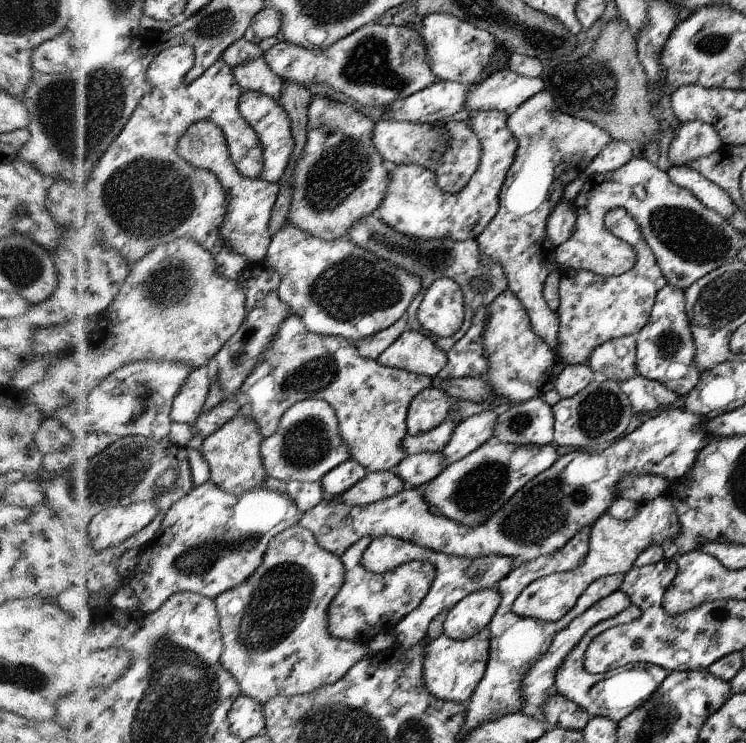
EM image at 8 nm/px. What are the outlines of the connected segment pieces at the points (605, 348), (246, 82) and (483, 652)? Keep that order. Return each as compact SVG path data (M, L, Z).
M635 335L614 338L592 352L588 365L598 378L626 382L637 375L637 349L638 338Z
M265 58L238 66L235 69L235 75L244 92L262 92L262 94L268 94L278 101L282 98L285 80L272 70Z
M488 626L466 640L452 640L444 634L428 640L424 648L424 684L440 700L452 700L468 705L487 670L490 648L491 631L488 630Z

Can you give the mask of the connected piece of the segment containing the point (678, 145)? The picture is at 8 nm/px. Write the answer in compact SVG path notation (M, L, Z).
M702 121L679 122L674 133L669 145L673 166L686 166L686 162L710 156L723 146L715 126Z

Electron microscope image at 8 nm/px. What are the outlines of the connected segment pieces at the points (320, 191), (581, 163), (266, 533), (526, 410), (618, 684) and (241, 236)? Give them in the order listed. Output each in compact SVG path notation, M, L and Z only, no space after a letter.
M316 94L309 117L309 141L304 154L298 158L294 172L294 204L288 218L296 228L310 232L326 242L334 242L346 238L348 230L352 230L356 222L379 208L384 194L388 192L392 174L384 167L386 160L372 142L376 123L372 122L366 111L356 108L351 102L335 101L324 94Z
M546 90L535 94L534 97L519 106L514 113L508 115L508 127L510 132L514 134L514 138L518 140L515 161L510 166L508 176L506 176L504 186L500 191L498 214L476 240L482 254L503 268L509 289L519 297L520 302L527 308L535 333L539 335L539 338L544 338L544 342L548 342L548 346L552 346L552 350L558 353L559 314L548 306L546 296L543 294L544 282L548 280L548 276L552 272L559 270L556 263L556 248L548 239L548 218L551 217L555 206L563 200L562 194L566 185L585 172L586 166L610 145L612 138L608 131L596 126L595 123L562 113L556 107L550 92Z
M210 478L170 509L157 537L141 548L140 566L131 575L131 579L125 580L125 586L132 588L140 598L139 614L156 614L178 592L192 591L216 599L228 590L248 582L262 565L271 542L279 534L302 522L304 516L306 513L287 491L268 490L264 487L248 490L238 496L226 492Z
M538 397L509 406L498 414L494 437L504 444L544 446L554 440L555 416L552 416L552 408Z
M632 605L628 610L620 612L618 616L614 616L610 620L603 620L598 625L592 626L584 634L582 640L568 652L568 656L562 662L562 666L558 668L558 672L554 676L554 691L564 696L564 698L578 703L592 717L604 716L612 718L616 723L619 723L636 708L642 706L663 684L664 678L668 677L670 672L664 670L664 667L656 666L652 663L628 663L609 675L592 674L586 669L587 647L596 636L599 636L606 629L634 622L640 616L642 616L642 610L636 605Z
M210 119L196 122L186 134L182 135L180 154L194 166L214 171L226 189L229 208L222 230L224 244L244 254L250 267L258 262L264 262L268 258L273 241L271 222L282 190L281 183L244 176L232 158L227 134L217 122Z

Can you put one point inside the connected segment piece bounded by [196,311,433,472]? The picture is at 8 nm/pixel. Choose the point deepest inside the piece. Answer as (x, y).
(371, 401)

